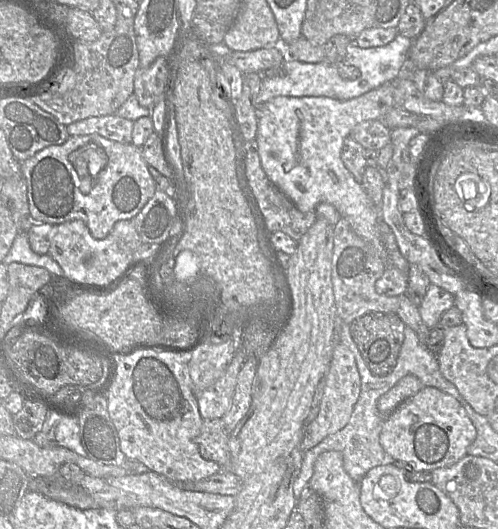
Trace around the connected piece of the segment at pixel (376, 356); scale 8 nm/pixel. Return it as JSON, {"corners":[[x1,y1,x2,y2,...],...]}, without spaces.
{"corners":[[383,312,367,313,350,323,351,336,373,375,383,377,395,368,405,326,396,313]]}

